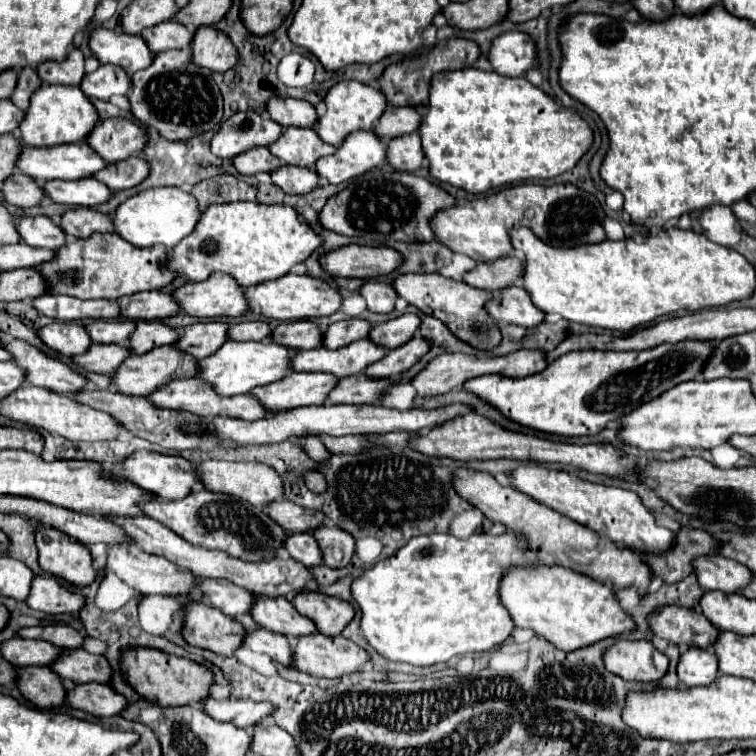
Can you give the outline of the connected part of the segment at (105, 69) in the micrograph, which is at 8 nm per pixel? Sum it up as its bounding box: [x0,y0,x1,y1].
[80,64,132,100]

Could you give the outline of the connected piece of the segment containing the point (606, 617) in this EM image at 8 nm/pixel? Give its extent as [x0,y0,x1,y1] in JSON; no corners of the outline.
[500,566,636,652]

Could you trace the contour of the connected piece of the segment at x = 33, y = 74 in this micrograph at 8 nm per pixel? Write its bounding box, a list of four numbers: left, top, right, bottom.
[12,68,42,112]

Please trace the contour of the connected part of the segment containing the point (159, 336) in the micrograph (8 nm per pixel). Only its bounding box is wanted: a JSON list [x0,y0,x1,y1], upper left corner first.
[128,322,178,354]

